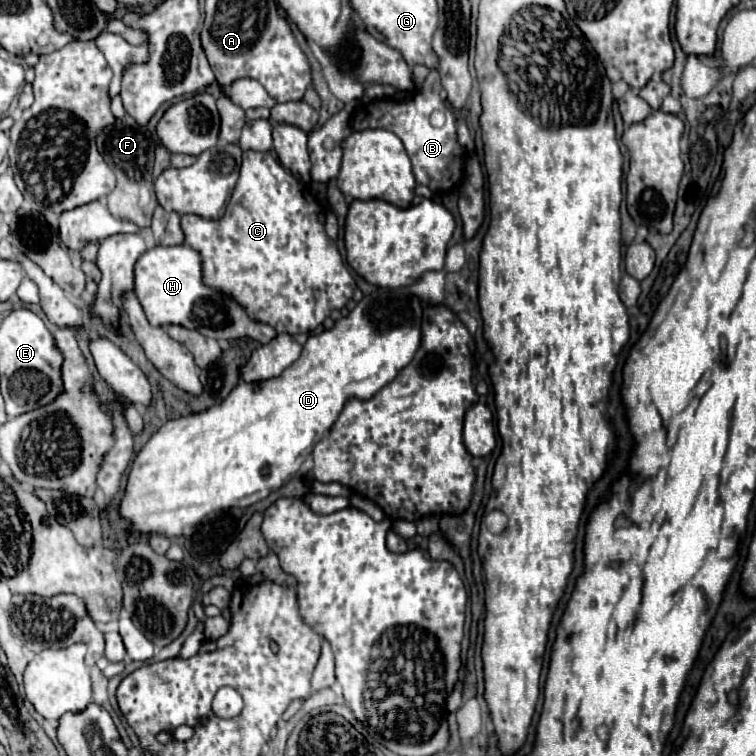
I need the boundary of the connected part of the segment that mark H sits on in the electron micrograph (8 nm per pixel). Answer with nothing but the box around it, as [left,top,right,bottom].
[134,243,278,343]

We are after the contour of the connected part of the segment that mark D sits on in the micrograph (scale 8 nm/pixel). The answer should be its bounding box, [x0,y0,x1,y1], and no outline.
[118,291,422,537]

